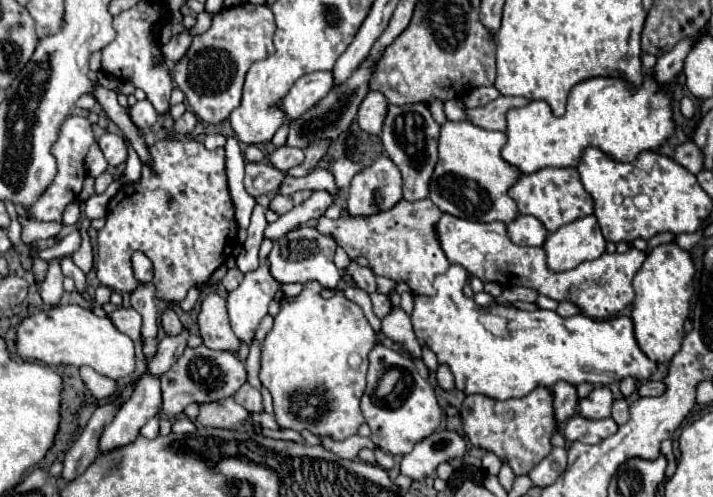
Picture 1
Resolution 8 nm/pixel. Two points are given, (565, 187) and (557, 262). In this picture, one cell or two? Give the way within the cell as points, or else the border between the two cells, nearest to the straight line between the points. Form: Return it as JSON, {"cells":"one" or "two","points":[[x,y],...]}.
{"cells":"two","points":[[549,233],[556,232],[558,228],[561,228],[566,224],[576,222],[576,220],[580,220],[580,218],[584,218],[584,216],[593,215]]}

